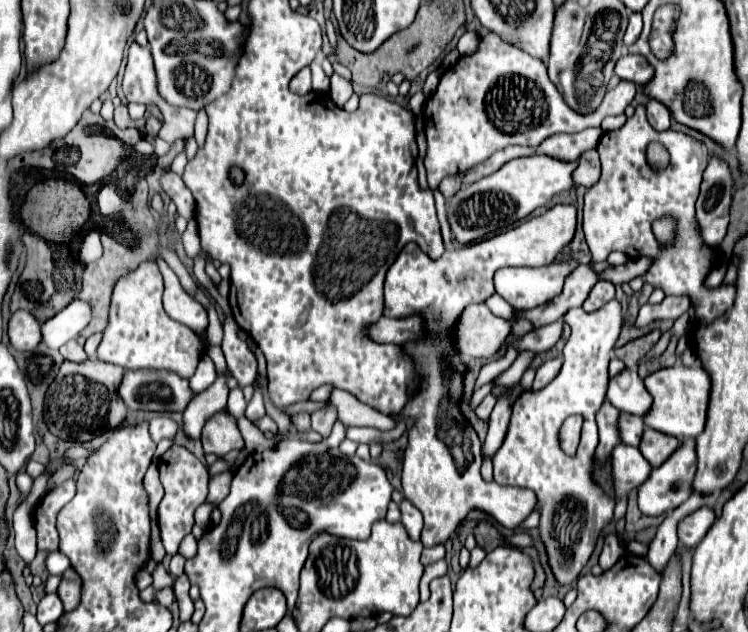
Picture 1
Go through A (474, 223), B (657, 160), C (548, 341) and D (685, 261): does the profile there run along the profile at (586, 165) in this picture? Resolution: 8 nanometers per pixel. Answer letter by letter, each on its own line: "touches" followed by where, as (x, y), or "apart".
A: touches (573, 173)
B: apart
C: apart
D: touches (595, 182)

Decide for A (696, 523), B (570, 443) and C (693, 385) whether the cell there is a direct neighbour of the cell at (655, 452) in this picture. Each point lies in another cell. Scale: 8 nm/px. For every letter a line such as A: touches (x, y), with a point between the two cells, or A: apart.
A: apart
B: apart
C: touches (663, 432)

